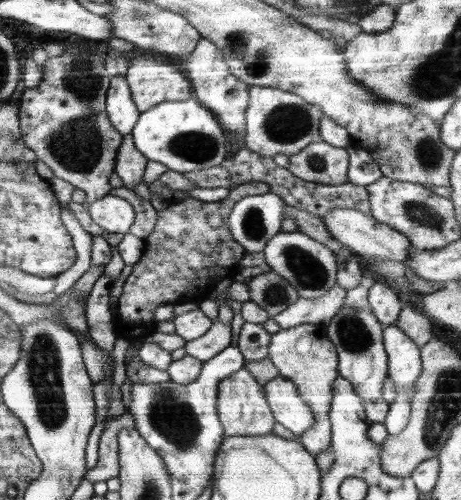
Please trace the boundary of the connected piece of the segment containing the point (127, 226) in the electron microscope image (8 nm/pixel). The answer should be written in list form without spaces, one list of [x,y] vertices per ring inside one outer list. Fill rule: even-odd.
[[[107,194],[87,206],[93,222],[97,223],[107,232],[121,232],[125,234],[131,231],[135,222],[136,211],[128,200],[117,195]]]

